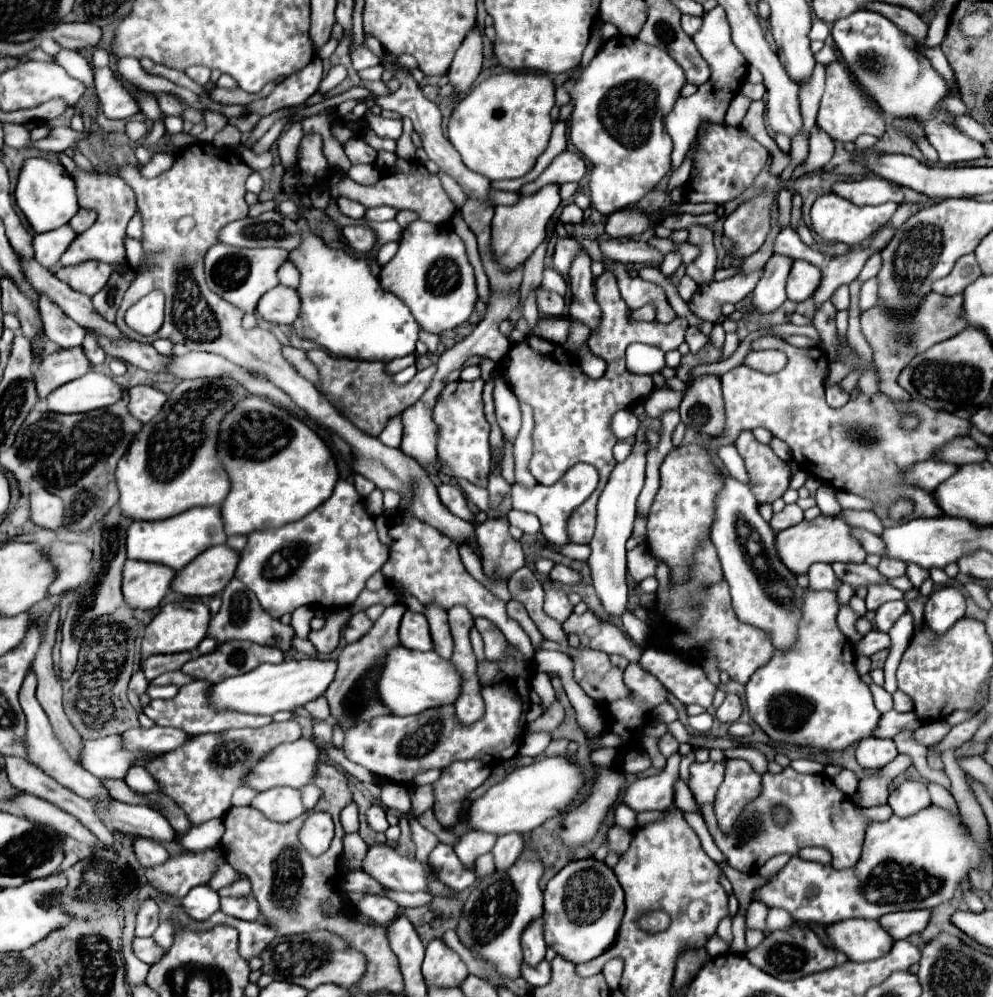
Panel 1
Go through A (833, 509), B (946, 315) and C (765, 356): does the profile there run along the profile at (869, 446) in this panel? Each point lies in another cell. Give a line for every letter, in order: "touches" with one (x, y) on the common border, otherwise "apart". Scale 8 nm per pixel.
A: touches (831, 484)
B: touches (894, 398)
C: touches (765, 371)

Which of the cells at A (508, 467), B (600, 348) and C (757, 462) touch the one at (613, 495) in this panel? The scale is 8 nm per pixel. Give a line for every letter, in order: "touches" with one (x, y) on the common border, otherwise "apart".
A: apart
B: touches (597, 502)
C: apart

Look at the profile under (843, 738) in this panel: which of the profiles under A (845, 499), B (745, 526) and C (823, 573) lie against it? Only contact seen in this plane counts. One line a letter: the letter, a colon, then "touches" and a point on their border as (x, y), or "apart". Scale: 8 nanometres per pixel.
A: apart
B: touches (797, 627)
C: touches (822, 590)

